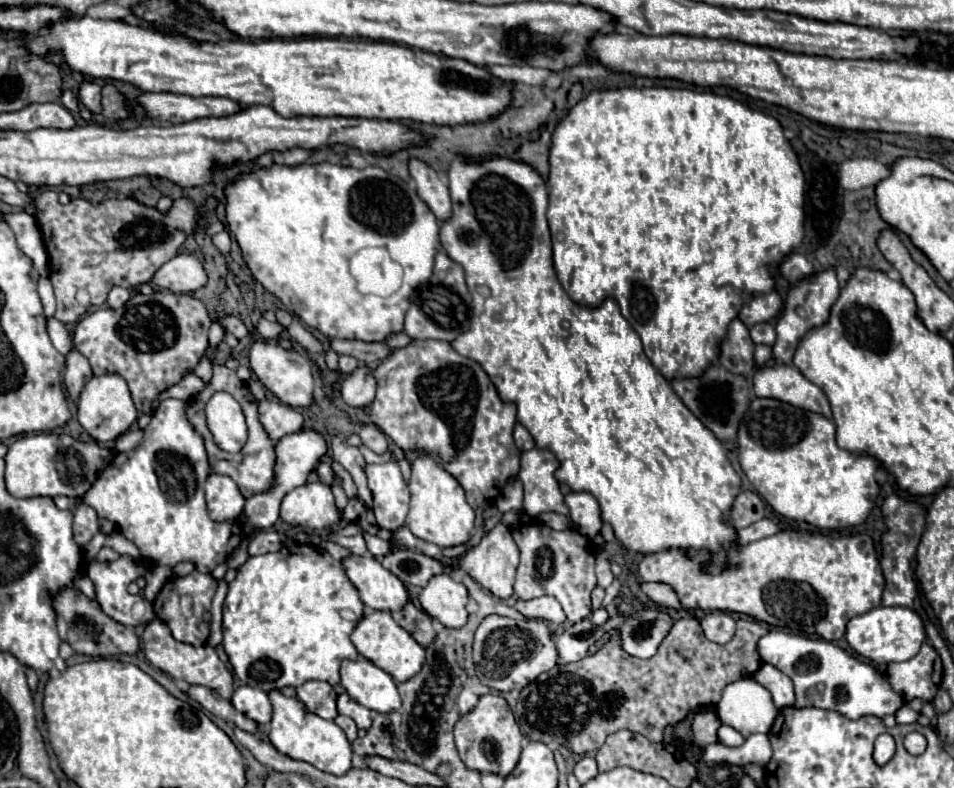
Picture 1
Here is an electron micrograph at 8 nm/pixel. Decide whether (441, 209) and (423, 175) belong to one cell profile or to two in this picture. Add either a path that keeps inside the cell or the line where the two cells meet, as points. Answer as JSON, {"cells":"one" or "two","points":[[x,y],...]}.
{"cells":"one","points":[[440,209]]}

